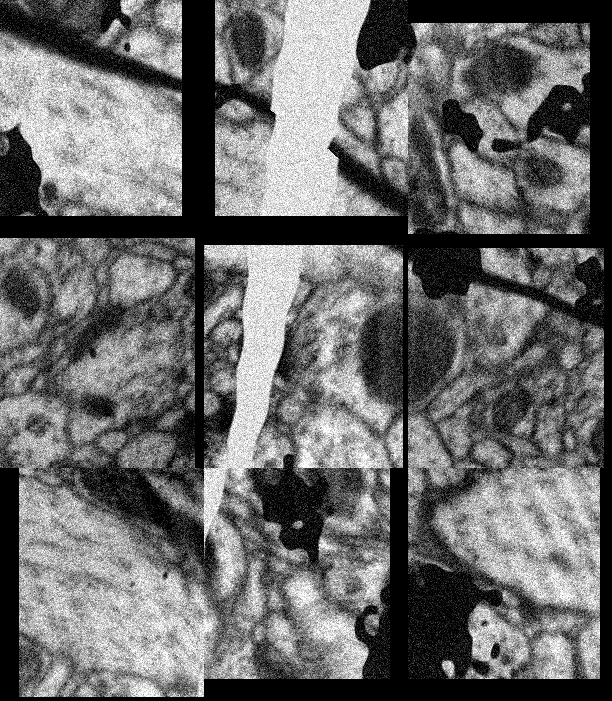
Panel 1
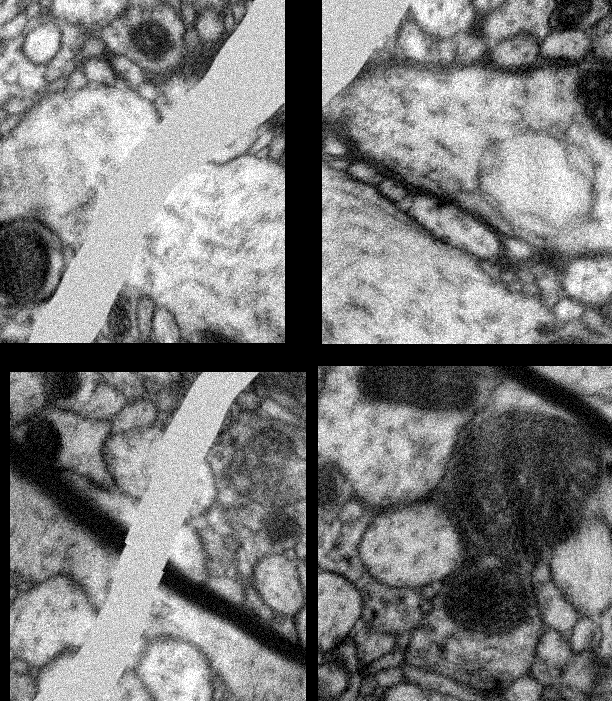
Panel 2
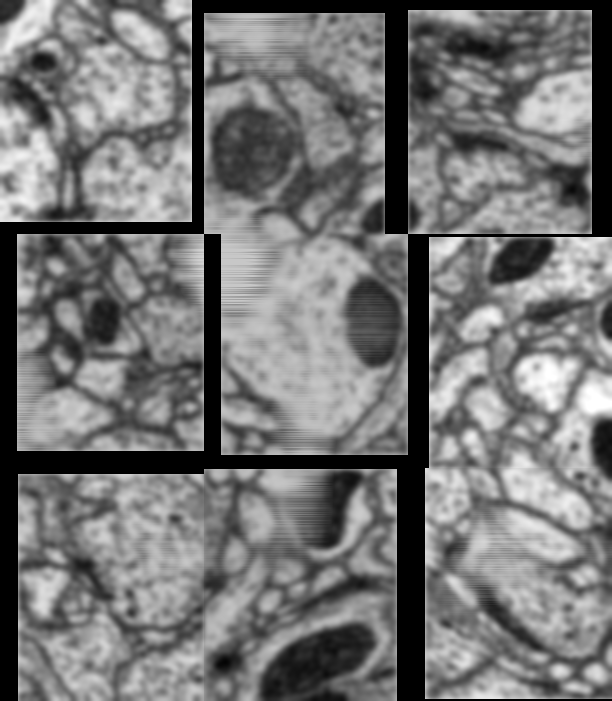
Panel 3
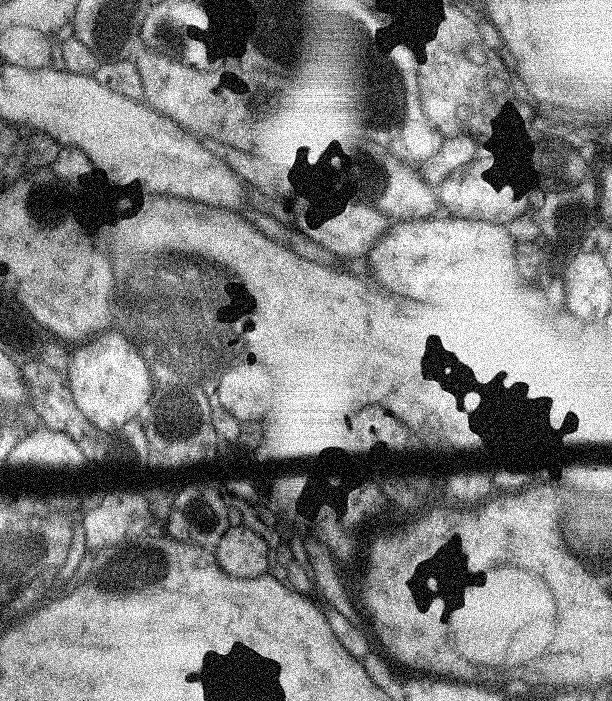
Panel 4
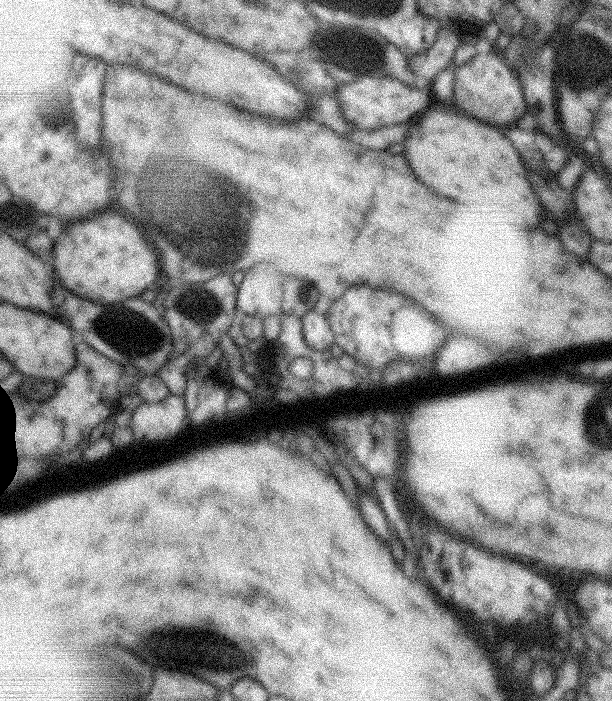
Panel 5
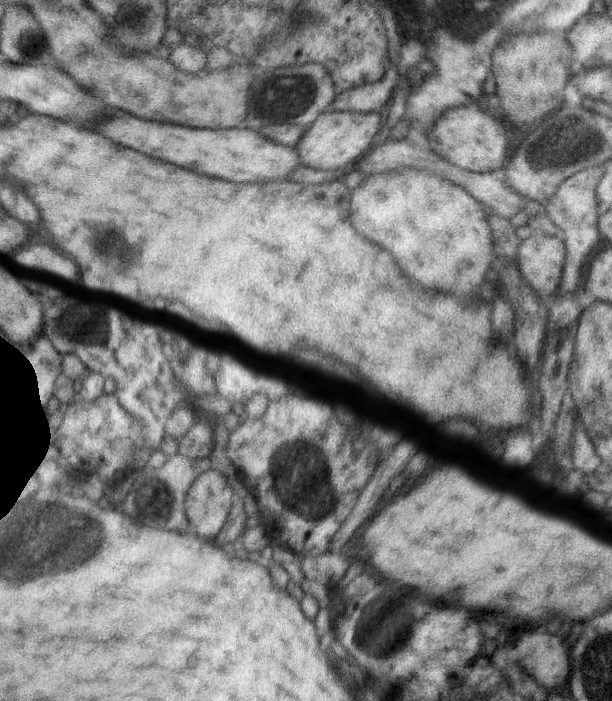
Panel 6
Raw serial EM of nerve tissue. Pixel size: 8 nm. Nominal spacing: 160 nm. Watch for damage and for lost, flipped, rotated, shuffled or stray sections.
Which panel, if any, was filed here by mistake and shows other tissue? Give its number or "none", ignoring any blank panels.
3

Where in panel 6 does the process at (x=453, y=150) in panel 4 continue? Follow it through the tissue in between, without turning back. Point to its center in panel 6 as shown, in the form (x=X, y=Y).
(x=376, y=96)

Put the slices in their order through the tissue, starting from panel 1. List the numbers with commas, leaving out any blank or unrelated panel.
1, 6, 5, 4, 2

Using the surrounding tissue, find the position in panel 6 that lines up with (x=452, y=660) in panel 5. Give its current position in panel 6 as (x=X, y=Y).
(x=354, y=700)

